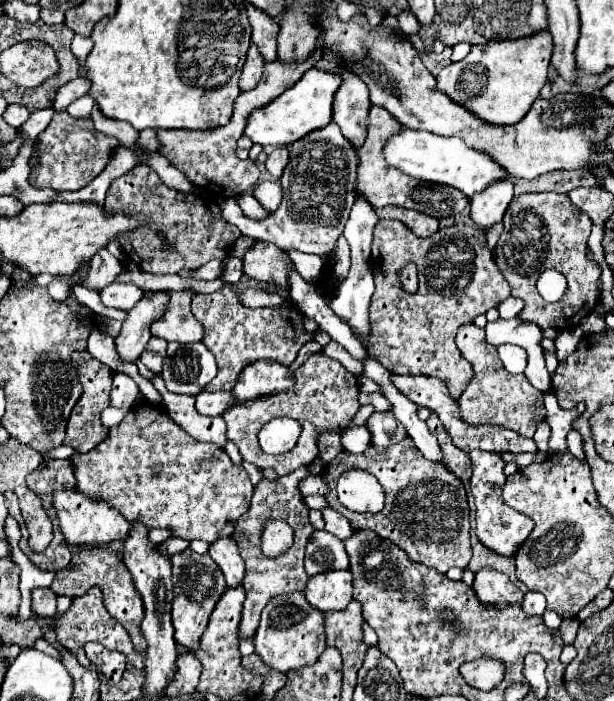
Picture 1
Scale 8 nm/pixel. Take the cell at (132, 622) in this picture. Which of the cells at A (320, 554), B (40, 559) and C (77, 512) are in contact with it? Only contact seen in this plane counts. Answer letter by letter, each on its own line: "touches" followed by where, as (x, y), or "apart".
A: apart
B: touches (68, 564)
C: touches (89, 546)

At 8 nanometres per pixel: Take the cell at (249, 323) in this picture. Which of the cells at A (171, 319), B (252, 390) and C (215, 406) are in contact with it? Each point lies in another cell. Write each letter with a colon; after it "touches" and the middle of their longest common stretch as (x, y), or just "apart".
A: touches (197, 319)
B: touches (258, 360)
C: touches (217, 391)

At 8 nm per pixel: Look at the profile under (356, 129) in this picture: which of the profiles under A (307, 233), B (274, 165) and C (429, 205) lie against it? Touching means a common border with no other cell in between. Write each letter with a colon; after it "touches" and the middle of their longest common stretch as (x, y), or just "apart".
A: touches (345, 137)
B: apart
C: touches (366, 129)

